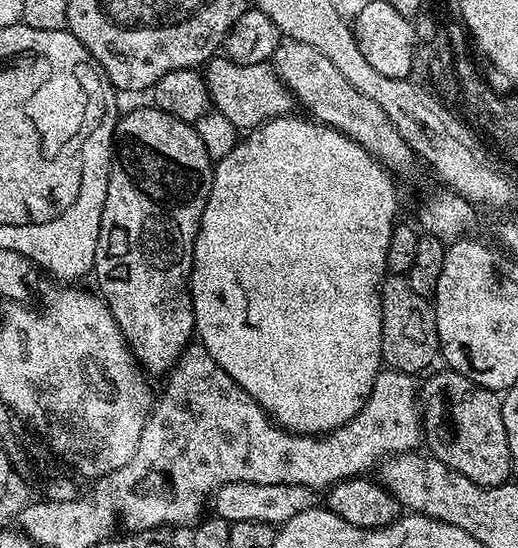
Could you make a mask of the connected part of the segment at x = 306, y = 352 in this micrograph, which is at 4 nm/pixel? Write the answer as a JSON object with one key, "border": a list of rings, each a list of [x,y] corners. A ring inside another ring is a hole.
{"border":[[[287,118],[273,119],[267,124],[266,130],[253,130],[249,139],[241,138],[236,148],[215,164],[210,197],[206,201],[200,232],[194,245],[190,286],[196,318],[195,334],[202,340],[210,357],[214,357],[223,371],[230,373],[237,385],[284,430],[319,437],[350,422],[362,410],[382,370],[380,289],[388,270],[383,261],[386,257],[384,239],[368,239],[368,231],[360,231],[360,207],[344,207],[344,199],[360,199],[360,191],[376,191],[376,183],[388,183],[393,176],[387,167],[380,166],[380,162],[369,151],[358,146],[348,135],[312,121],[302,124],[296,135],[288,135],[288,122]],[[264,131],[268,131],[269,137],[273,139],[272,147],[280,155],[268,155],[268,135]]]}

